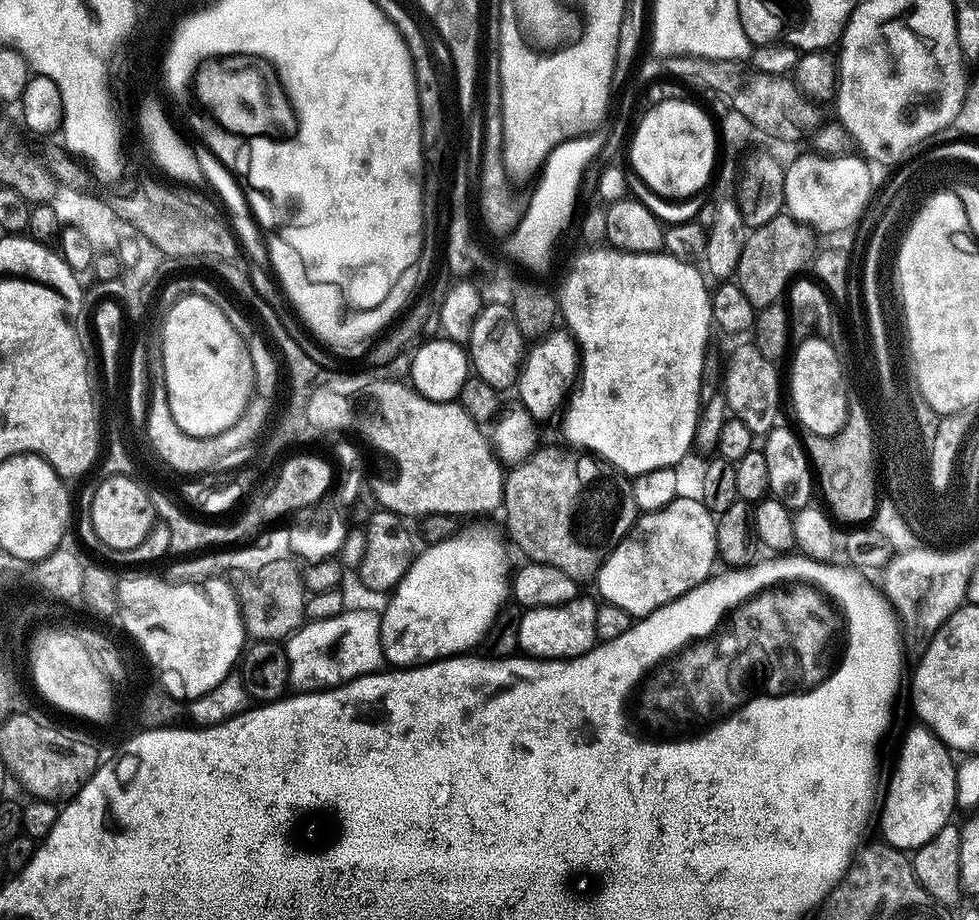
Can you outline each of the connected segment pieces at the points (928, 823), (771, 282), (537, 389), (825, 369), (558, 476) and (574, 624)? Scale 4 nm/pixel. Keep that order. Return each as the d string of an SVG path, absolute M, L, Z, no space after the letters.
M915 726L904 736L888 789L883 789L882 803L878 808L883 843L901 850L921 848L942 826L953 819L956 802L956 765L953 753L928 728Z
M781 214L770 218L770 222L749 231L746 246L742 246L742 258L738 258L734 283L758 310L777 303L790 281L811 265L818 252L816 239L817 233L793 216Z
M567 330L549 332L527 349L524 363L520 366L520 378L514 385L515 391L520 391L519 403L536 422L550 419L565 407L577 383L579 370L580 350L572 333Z
M809 338L795 345L792 356L792 408L800 419L804 432L813 432L823 436L832 436L840 430L847 418L847 390L844 388L843 368L839 364L835 350L827 339Z
M537 447L532 455L507 469L502 513L513 542L528 555L525 557L531 563L554 566L578 582L592 582L606 558L636 523L638 509L632 493L632 480L613 464L583 451L563 447Z
M581 594L562 606L527 609L518 626L519 651L538 660L569 660L586 654L598 643L594 630L596 606L595 599Z

